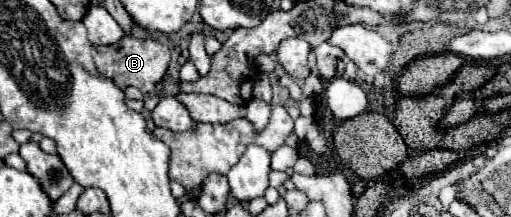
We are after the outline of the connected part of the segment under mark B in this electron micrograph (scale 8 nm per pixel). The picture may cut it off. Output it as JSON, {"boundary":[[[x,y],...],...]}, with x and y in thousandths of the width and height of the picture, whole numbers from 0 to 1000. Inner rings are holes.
{"boundary":[[[245,161],[225,207],[182,217],[182,272],[186,272],[190,327],[198,346],[205,346],[209,364],[217,364],[233,410],[249,410],[260,392],[260,401],[276,410],[284,438],[299,438],[307,410],[307,382],[315,382],[315,364],[327,327],[335,253],[331,253],[331,226],[303,180],[268,180],[268,171]]]}

